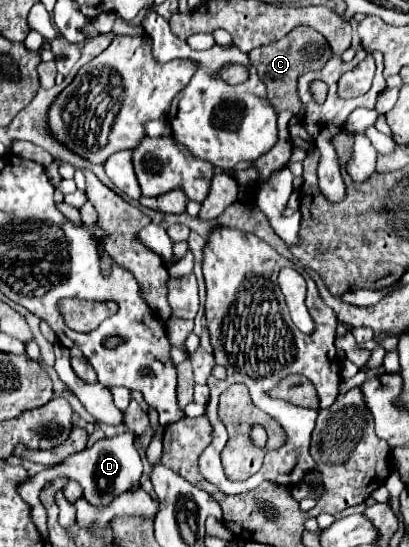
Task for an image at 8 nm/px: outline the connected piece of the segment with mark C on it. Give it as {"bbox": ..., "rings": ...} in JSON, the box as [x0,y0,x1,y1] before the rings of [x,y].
{"bbox":[248,25,332,117],"rings":[[[306,25],[294,27],[280,41],[270,43],[270,45],[262,45],[262,47],[256,47],[256,49],[252,49],[248,53],[252,65],[258,69],[258,77],[268,87],[268,101],[272,103],[272,107],[276,109],[276,113],[290,111],[294,117],[302,109],[300,99],[296,97],[296,81],[298,81],[298,77],[302,73],[306,73],[306,71],[322,69],[324,63],[330,59],[330,55],[332,55],[332,49],[330,49],[328,41],[324,41],[324,37],[316,29],[306,27]]]}

